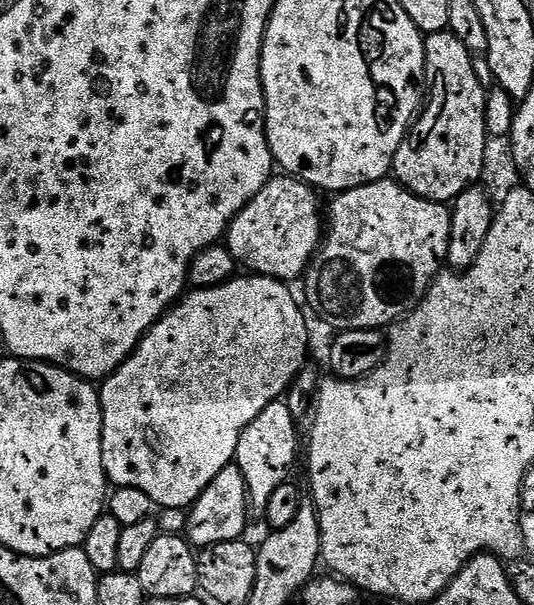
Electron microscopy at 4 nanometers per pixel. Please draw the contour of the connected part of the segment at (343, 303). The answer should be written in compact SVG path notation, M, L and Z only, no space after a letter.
M386 177L368 183L362 187L356 187L350 191L342 191L336 196L337 199L333 204L327 207L327 230L324 232L321 245L317 248L317 253L313 257L313 262L309 264L308 271L303 276L303 284L305 283L305 299L309 302L308 310L314 311L317 315L322 315L331 326L337 327L338 332L354 331L355 329L388 329L393 326L397 320L404 315L410 315L415 308L423 301L423 297L429 291L429 286L433 280L441 274L447 263L447 249L449 248L449 238L451 237L451 225L453 224L453 216L450 208L443 203L433 203L429 199L419 197L415 193L411 193L406 187L394 181L392 178Z

